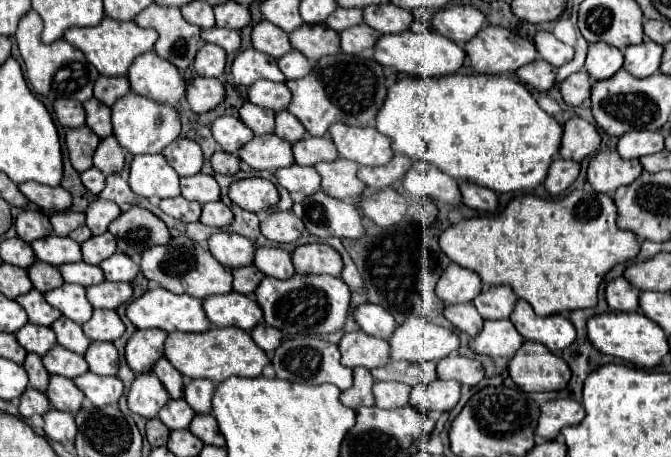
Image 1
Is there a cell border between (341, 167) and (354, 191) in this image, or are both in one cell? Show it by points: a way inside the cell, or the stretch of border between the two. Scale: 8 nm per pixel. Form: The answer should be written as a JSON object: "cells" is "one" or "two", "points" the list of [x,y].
{"cells":"one","points":[[349,177]]}

